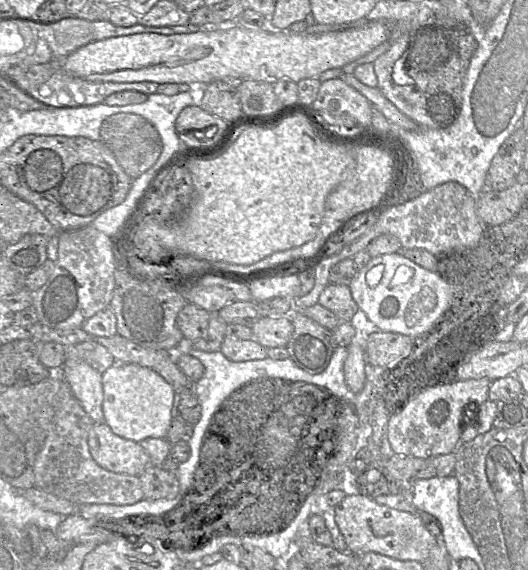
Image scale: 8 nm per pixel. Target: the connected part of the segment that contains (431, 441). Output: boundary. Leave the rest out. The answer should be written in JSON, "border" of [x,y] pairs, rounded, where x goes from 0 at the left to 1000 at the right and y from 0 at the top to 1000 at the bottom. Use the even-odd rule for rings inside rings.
{"border":[[[924,663],[858,668],[811,681],[778,700],[733,744],[735,774],[746,796],[809,805],[860,793],[879,740],[898,732],[898,719],[924,700],[932,668]]]}

